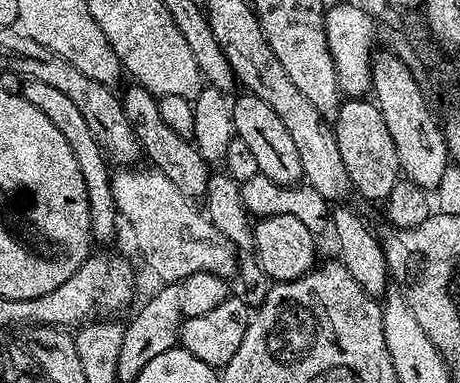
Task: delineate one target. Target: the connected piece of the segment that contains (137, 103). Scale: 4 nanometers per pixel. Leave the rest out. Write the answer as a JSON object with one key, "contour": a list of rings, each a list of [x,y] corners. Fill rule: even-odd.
{"contour":[[[131,85],[127,92],[122,92],[125,117],[131,122],[135,136],[139,142],[139,150],[148,159],[150,166],[160,171],[183,195],[184,199],[199,201],[207,194],[207,182],[210,181],[213,171],[207,160],[195,148],[194,142],[188,136],[173,133],[169,125],[165,125],[165,117],[159,112],[159,100],[145,88]]]}

